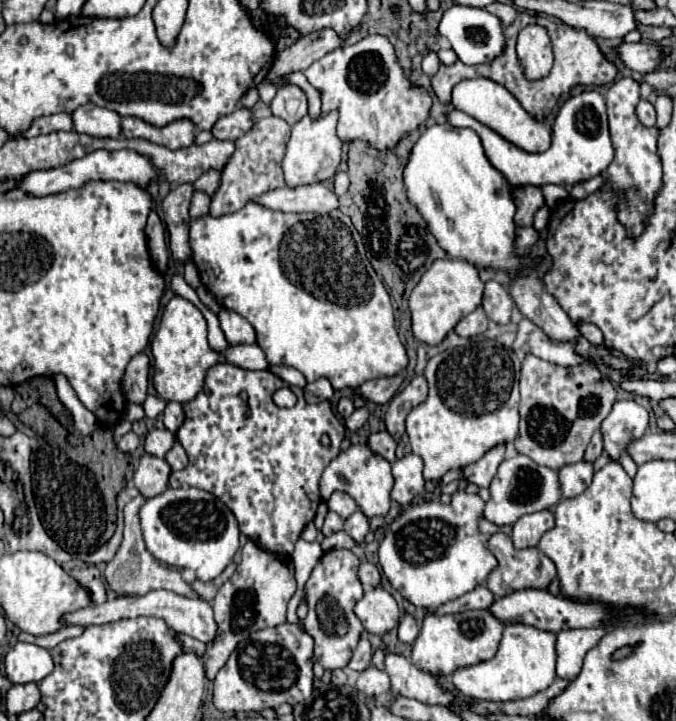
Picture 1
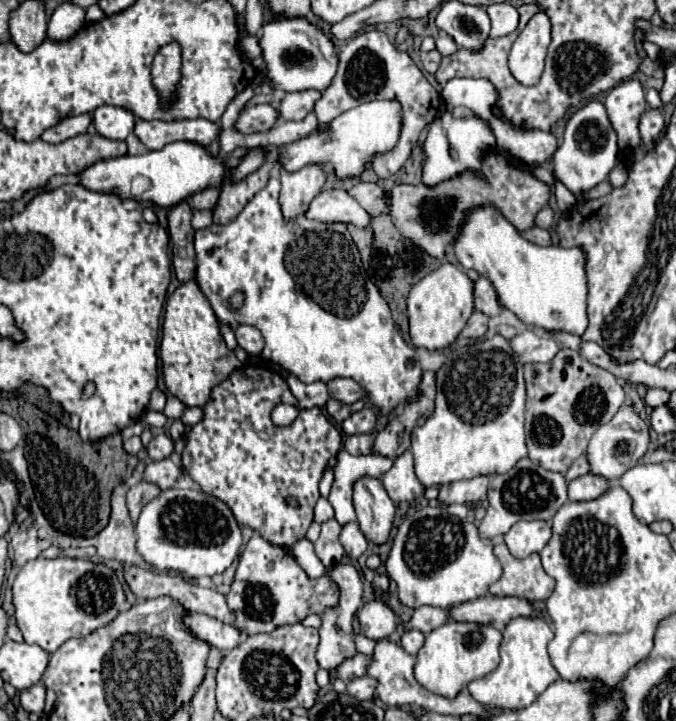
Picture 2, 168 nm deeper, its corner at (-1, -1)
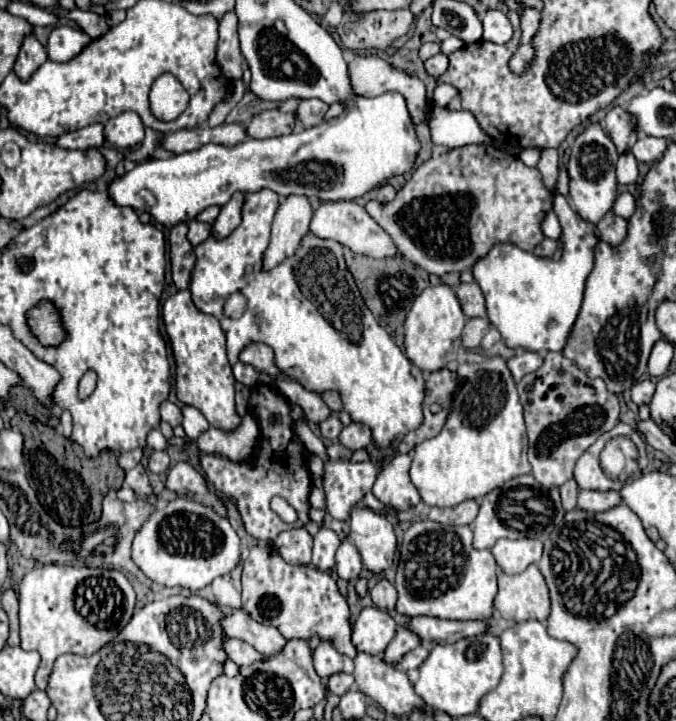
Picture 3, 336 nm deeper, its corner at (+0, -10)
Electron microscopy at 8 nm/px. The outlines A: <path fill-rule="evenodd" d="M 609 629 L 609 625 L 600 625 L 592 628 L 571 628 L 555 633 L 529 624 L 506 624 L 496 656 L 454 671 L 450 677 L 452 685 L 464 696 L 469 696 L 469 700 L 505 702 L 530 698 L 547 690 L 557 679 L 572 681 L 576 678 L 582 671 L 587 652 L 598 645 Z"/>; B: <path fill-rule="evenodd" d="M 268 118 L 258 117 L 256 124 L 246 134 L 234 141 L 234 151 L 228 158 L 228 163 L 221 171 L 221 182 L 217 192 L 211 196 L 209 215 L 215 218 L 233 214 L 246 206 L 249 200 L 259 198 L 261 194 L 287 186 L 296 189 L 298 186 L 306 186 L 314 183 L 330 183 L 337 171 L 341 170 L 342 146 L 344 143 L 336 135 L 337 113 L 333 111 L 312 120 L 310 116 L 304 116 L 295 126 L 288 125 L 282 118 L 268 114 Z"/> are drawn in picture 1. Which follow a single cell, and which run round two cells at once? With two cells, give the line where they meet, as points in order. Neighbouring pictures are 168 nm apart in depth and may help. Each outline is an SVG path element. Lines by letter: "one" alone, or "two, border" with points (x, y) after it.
A: two, border (557, 633), (554, 645), (556, 656), (555, 675), (557, 678)
B: two, border (291, 126), (289, 138), (280, 162), (285, 185)

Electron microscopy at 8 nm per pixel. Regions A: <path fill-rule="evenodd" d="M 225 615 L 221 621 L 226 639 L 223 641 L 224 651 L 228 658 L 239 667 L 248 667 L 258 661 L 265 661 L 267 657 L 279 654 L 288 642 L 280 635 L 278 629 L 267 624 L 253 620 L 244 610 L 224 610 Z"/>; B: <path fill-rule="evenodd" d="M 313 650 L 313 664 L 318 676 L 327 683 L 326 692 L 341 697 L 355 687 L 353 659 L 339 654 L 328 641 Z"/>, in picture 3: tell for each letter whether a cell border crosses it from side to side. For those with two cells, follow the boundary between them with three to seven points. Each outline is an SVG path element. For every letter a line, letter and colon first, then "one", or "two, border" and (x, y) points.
A: two, border (226, 638), (236, 637), (242, 639), (266, 657)
B: two, border (352, 674), (347, 672), (333, 673), (326, 681)

